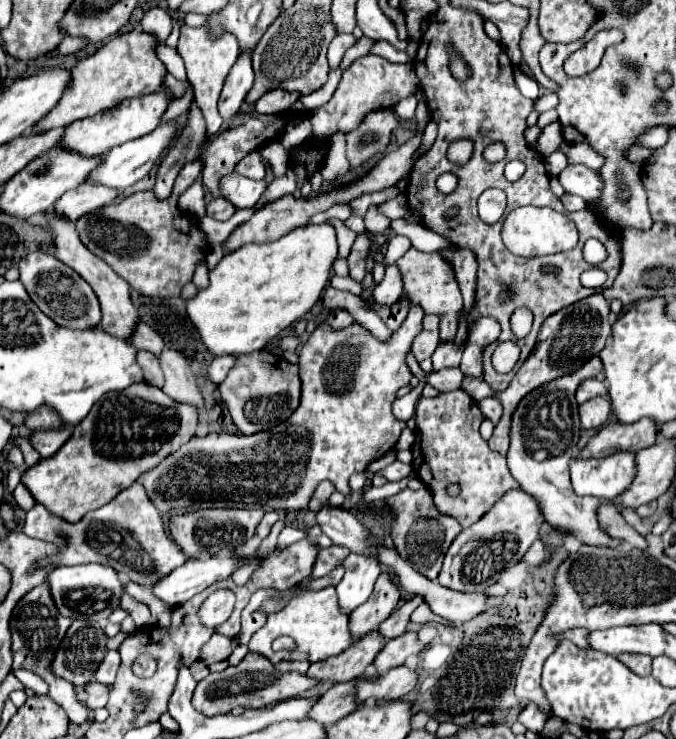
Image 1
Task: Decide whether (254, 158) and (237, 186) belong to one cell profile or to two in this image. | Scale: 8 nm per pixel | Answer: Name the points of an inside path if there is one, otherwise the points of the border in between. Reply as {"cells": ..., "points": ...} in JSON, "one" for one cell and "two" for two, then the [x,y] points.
{"cells":"two","points":[[235,172],[239,173],[239,175],[250,177],[256,180],[264,179]]}

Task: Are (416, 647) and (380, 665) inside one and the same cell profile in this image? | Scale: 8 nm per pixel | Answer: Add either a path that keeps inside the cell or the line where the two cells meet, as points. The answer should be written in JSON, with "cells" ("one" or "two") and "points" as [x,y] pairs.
{"cells":"one","points":[[398,659]]}

